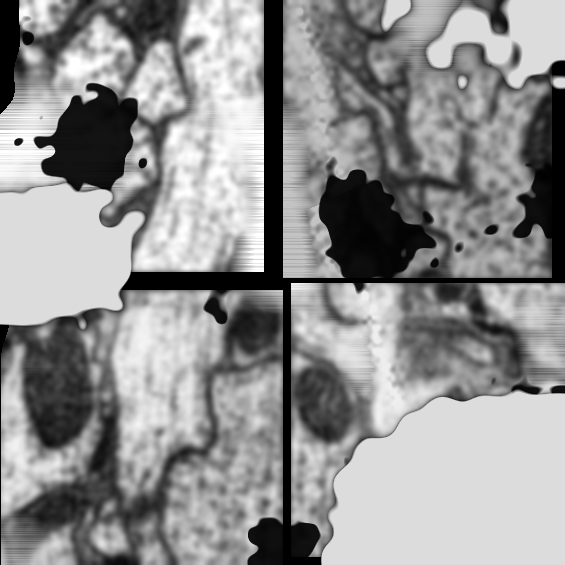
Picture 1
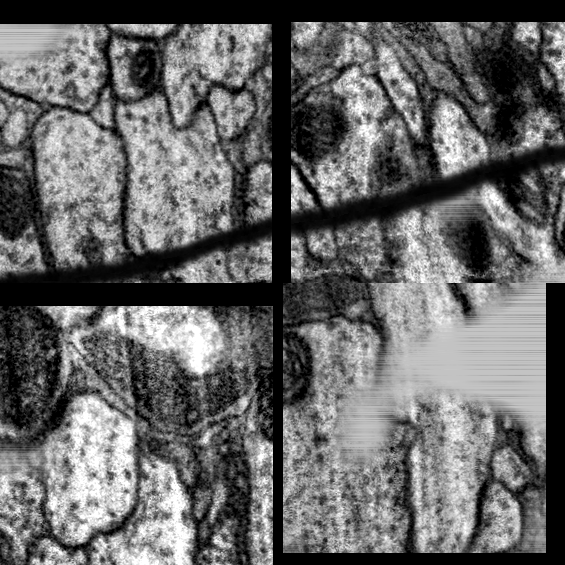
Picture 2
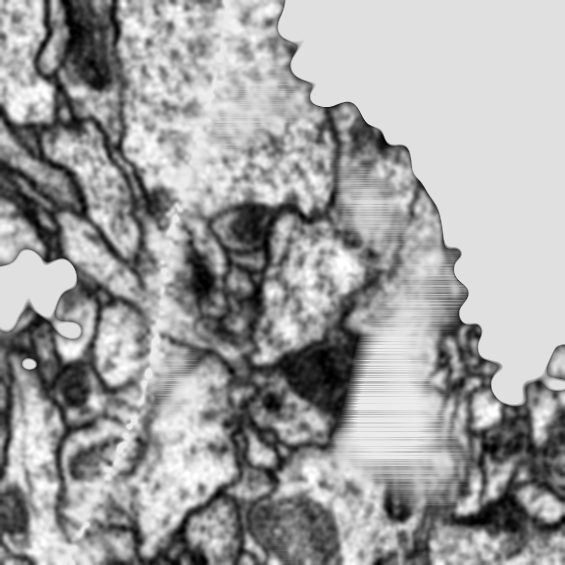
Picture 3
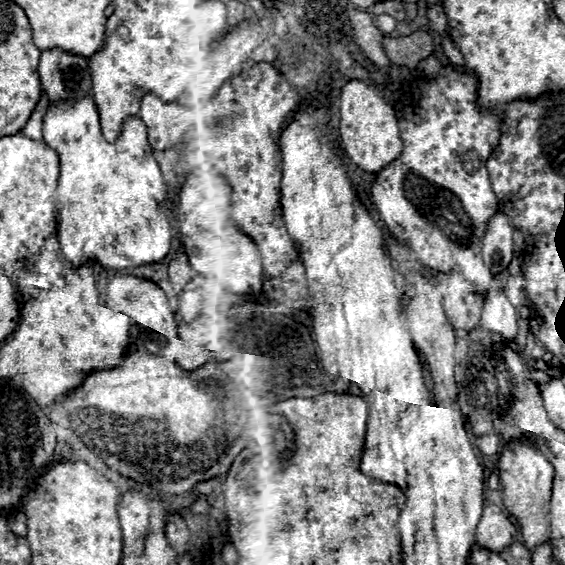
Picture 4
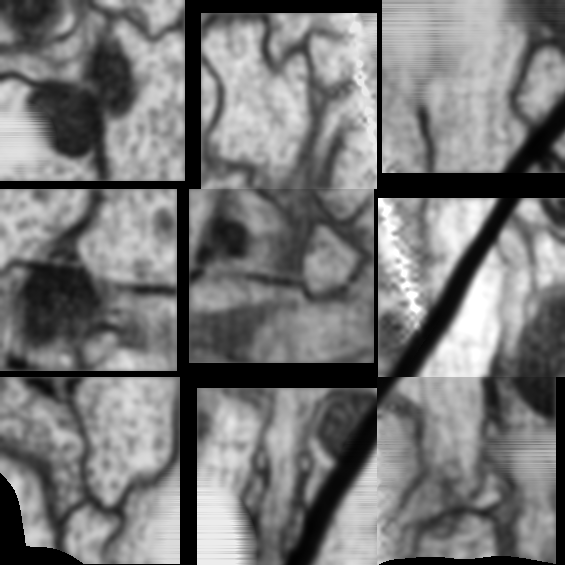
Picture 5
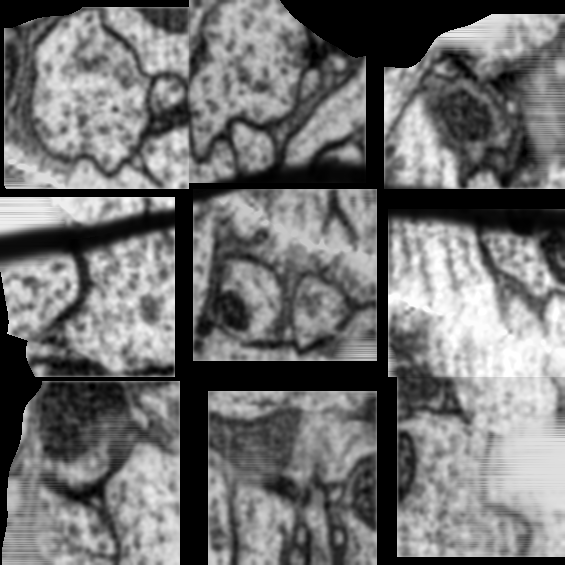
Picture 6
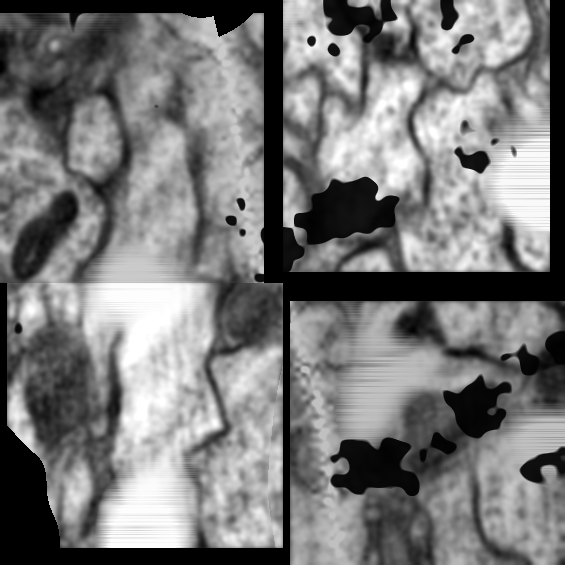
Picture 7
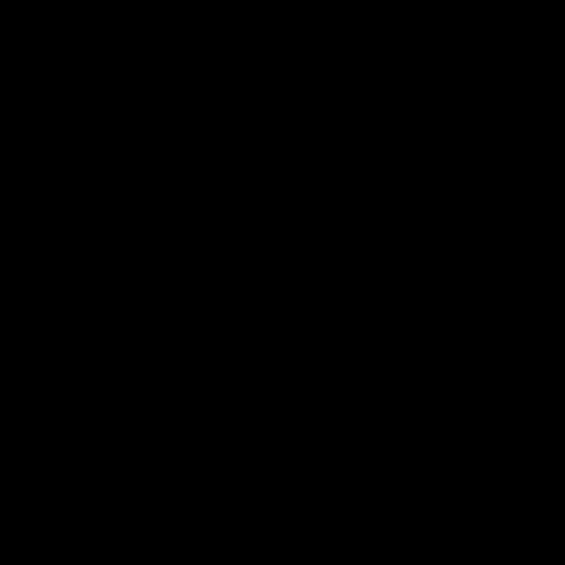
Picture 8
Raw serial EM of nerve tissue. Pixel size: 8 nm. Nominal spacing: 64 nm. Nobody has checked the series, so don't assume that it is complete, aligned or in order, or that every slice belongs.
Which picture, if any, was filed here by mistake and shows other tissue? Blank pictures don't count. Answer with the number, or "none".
3

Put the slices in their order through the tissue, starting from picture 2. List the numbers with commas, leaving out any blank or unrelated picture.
2, 4, 7, 6, 5, 1

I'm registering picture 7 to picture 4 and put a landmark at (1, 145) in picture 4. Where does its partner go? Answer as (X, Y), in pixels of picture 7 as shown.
(464, 98)

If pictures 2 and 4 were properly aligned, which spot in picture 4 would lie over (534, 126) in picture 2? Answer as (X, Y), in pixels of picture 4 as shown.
(443, 105)

